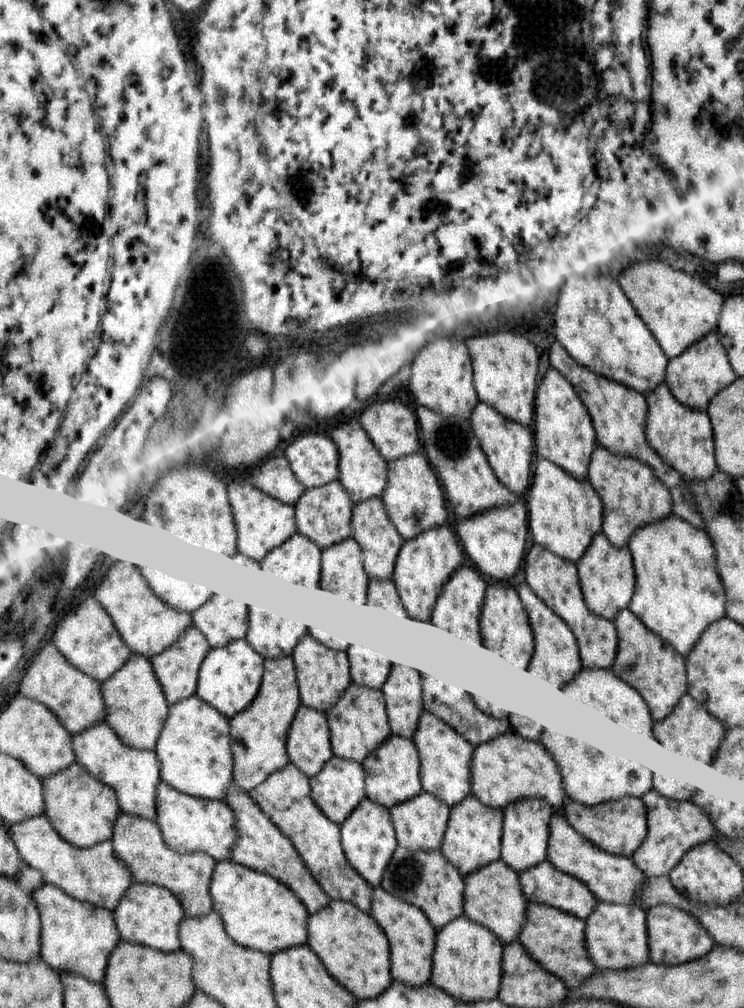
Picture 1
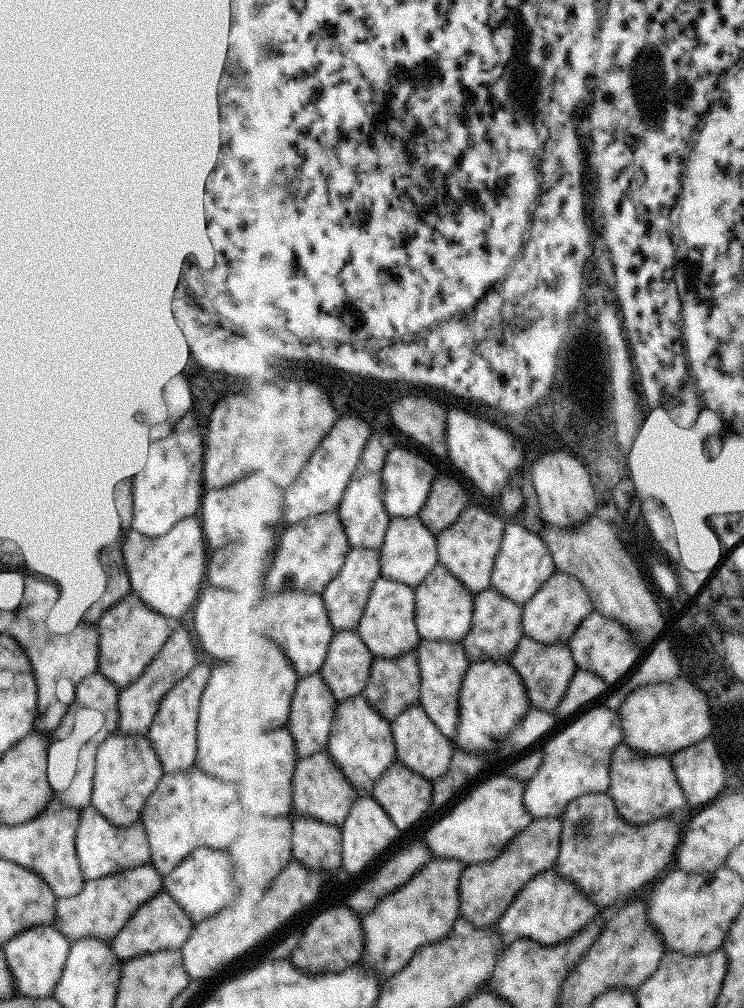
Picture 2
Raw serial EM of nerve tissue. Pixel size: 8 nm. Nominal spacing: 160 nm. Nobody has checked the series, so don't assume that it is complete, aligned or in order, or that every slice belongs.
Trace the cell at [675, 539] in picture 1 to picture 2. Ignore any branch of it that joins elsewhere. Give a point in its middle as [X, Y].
[62, 652]

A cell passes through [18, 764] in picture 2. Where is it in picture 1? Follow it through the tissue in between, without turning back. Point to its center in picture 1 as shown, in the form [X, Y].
[688, 738]

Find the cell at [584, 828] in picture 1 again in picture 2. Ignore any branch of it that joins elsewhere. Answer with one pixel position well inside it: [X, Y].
[104, 851]

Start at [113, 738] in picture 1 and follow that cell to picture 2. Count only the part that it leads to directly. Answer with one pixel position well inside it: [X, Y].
[576, 757]

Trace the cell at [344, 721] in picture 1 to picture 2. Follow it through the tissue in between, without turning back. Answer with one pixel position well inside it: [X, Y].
[363, 742]

